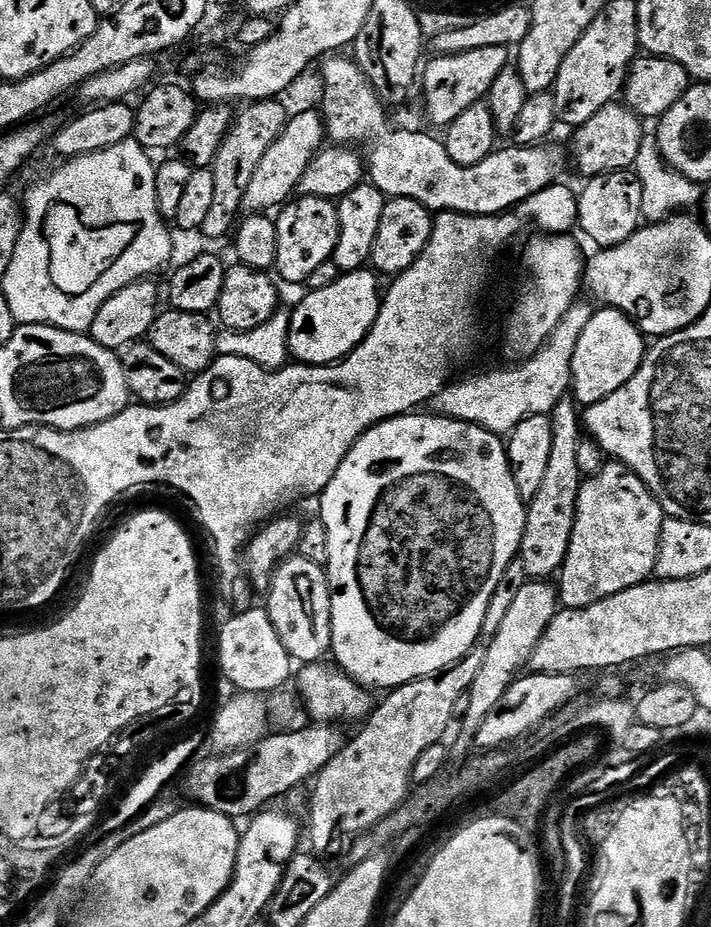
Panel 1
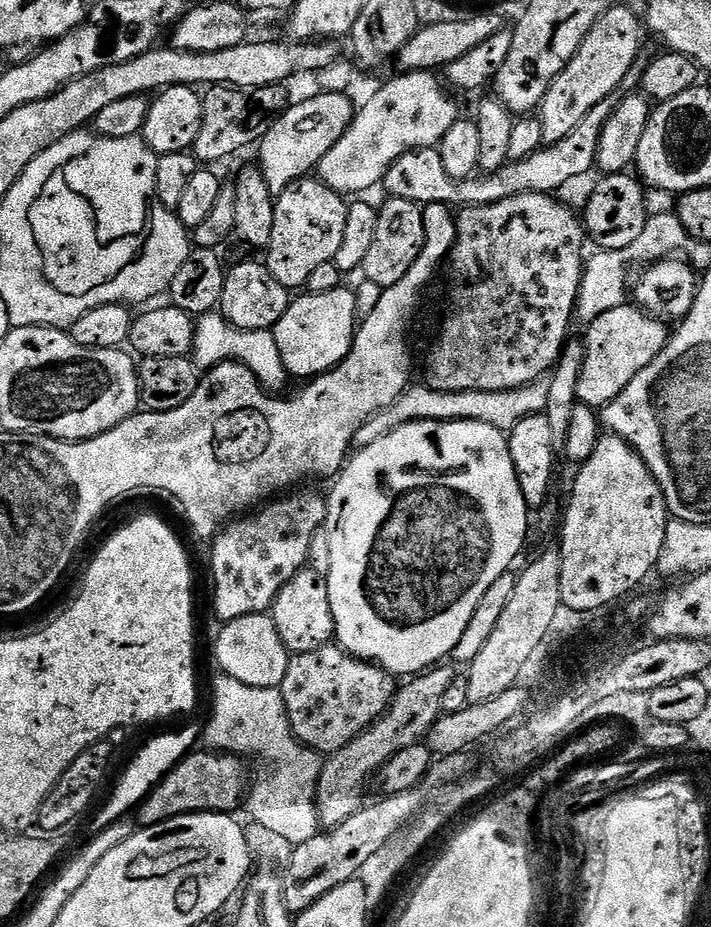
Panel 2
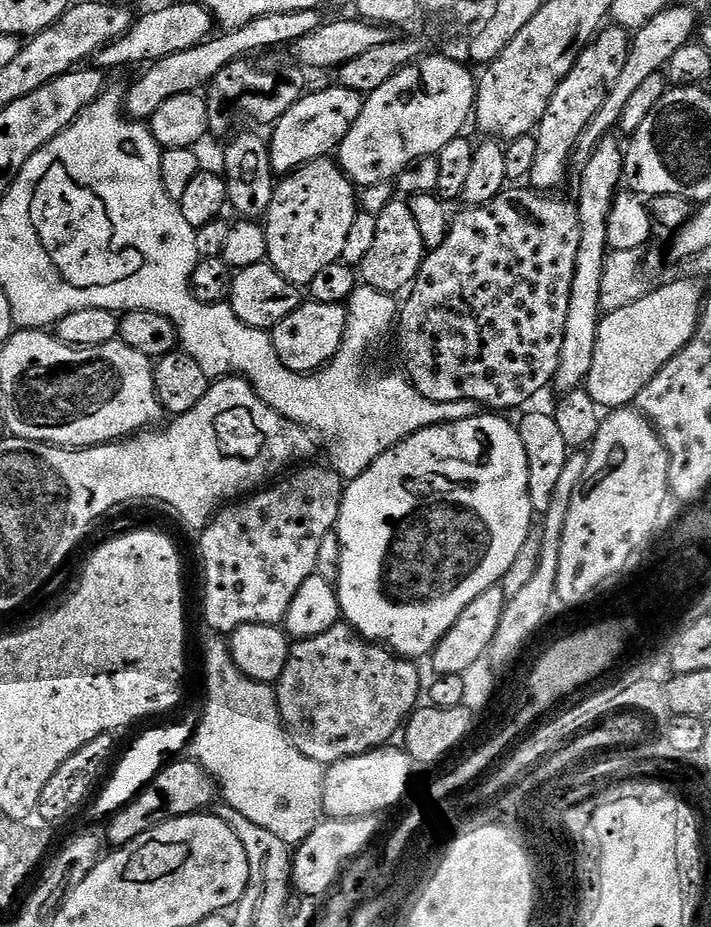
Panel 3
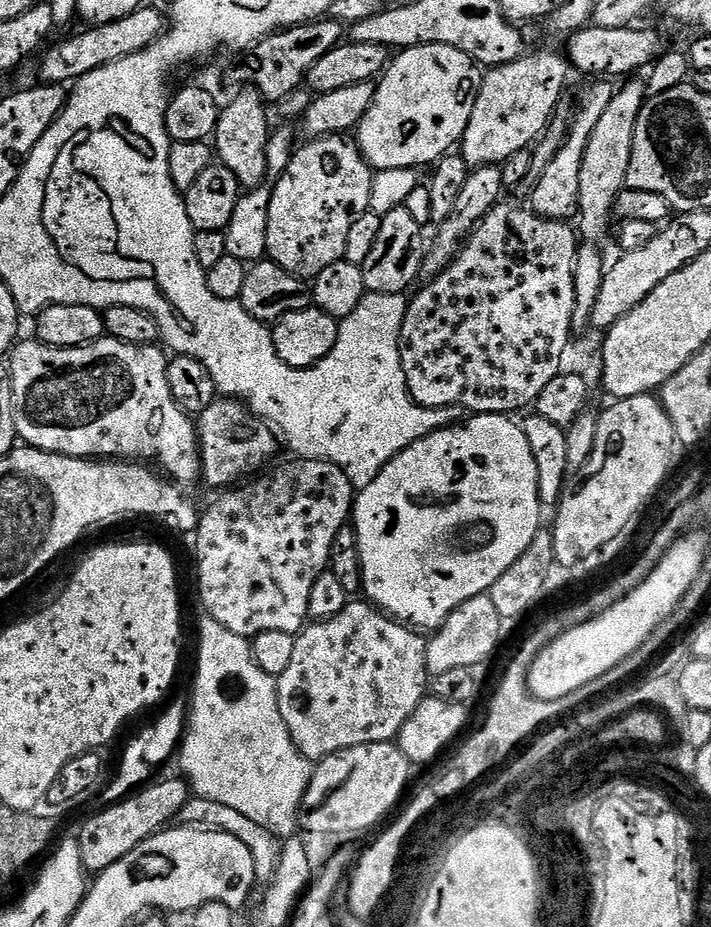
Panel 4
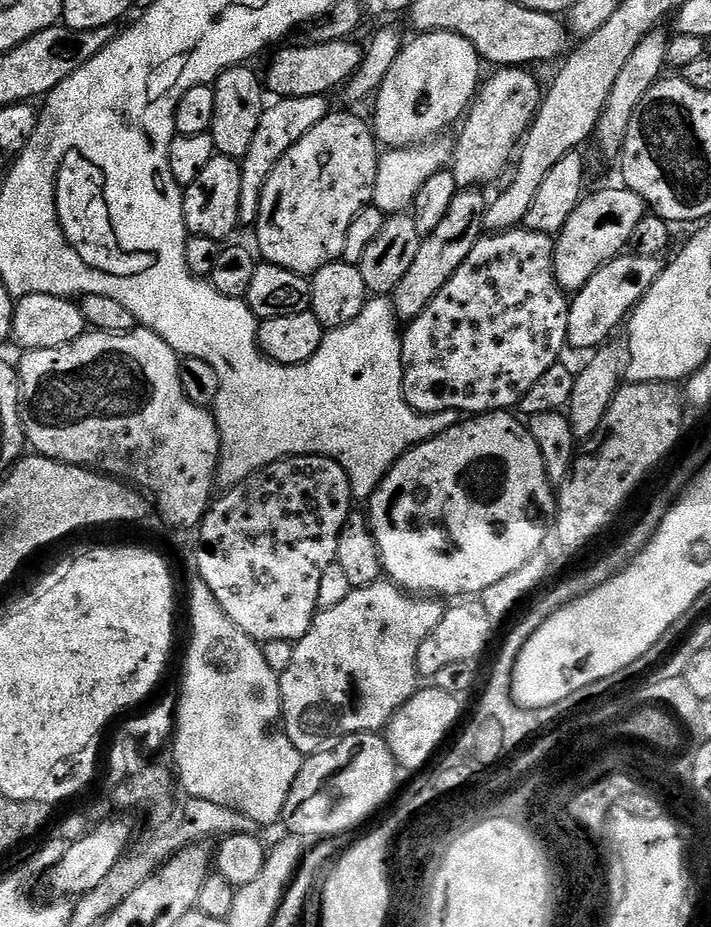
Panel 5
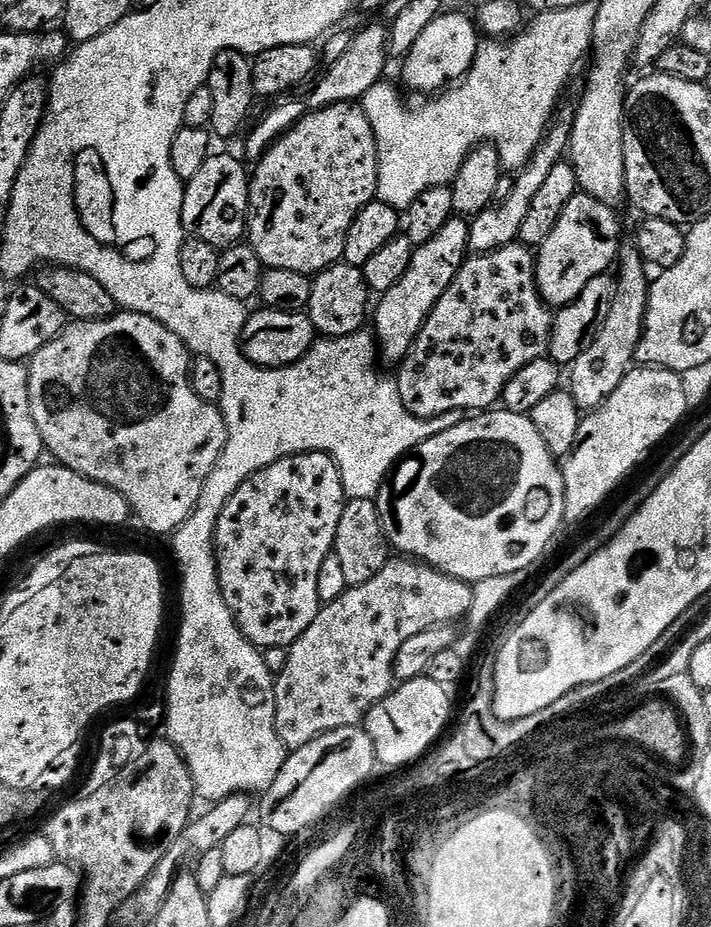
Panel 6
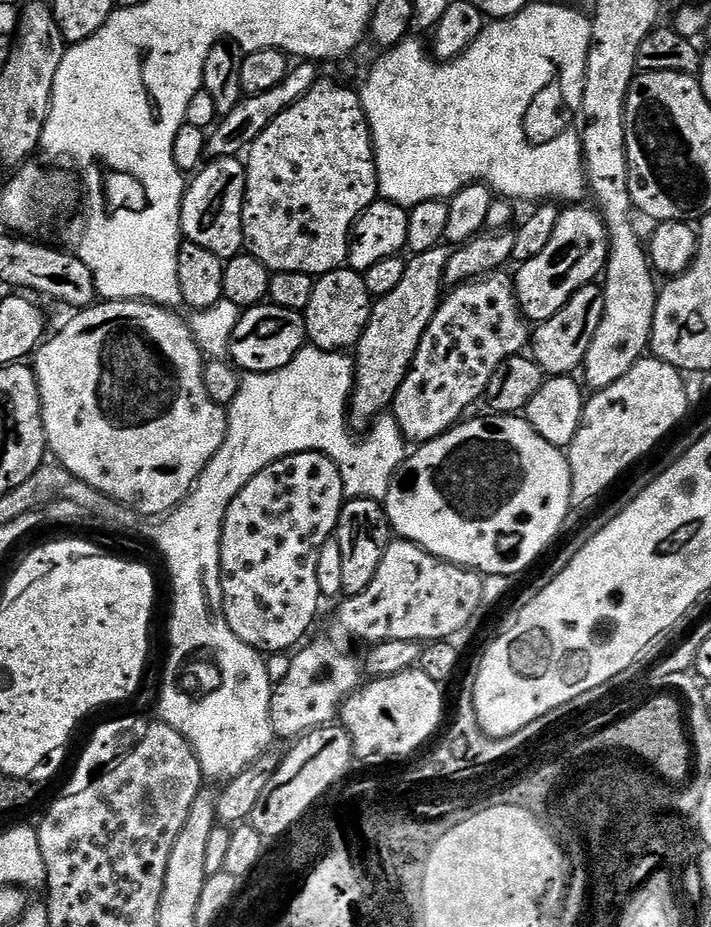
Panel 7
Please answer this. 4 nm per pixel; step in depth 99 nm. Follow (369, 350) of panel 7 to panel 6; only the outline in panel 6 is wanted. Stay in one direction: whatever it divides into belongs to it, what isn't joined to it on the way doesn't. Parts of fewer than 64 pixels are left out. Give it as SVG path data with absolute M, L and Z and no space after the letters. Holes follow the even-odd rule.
M453 218L430 238L430 242L419 245L413 251L410 258L410 266L406 274L402 274L401 280L390 290L386 290L379 297L380 300L374 304L374 320L376 316L376 328L374 335L378 345L378 356L381 361L384 360L393 366L403 364L404 359L408 357L408 351L412 344L418 338L426 318L438 306L438 298L446 294L450 282L454 282L456 269L464 265L466 257L469 255L468 239L470 230L469 221L464 218Z

